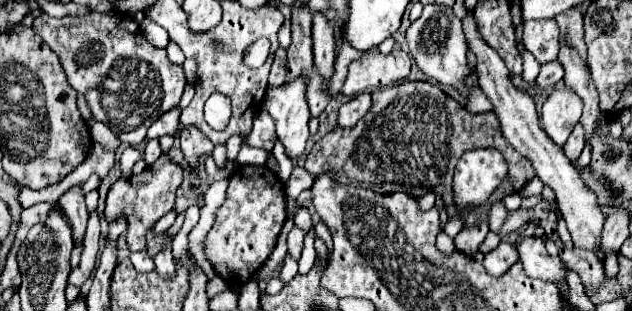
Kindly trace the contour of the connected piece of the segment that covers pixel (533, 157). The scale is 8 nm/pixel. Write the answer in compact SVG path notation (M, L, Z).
M468 17L462 21L462 27L464 27L464 35L468 39L468 47L476 53L478 57L478 65L476 65L476 73L478 73L478 83L480 83L480 89L484 91L484 95L492 101L494 105L494 113L498 115L500 119L500 125L502 125L502 133L506 137L506 141L518 151L522 153L534 167L536 171L536 177L550 185L552 191L556 193L556 203L558 203L558 211L560 215L564 217L566 225L568 225L568 231L572 235L572 241L574 241L574 247L578 249L590 249L598 255L600 261L604 261L604 253L600 251L600 233L602 233L602 227L604 227L604 213L602 213L602 207L598 203L598 197L594 195L594 191L590 191L582 179L580 179L580 173L576 167L572 167L570 161L566 161L566 155L562 153L562 149L558 149L544 133L544 129L540 127L538 123L538 115L536 115L536 109L534 109L534 99L516 89L510 81L510 71L506 69L504 61L498 57L498 53L494 49L490 49L480 37L478 37L478 31L474 29L474 17Z

